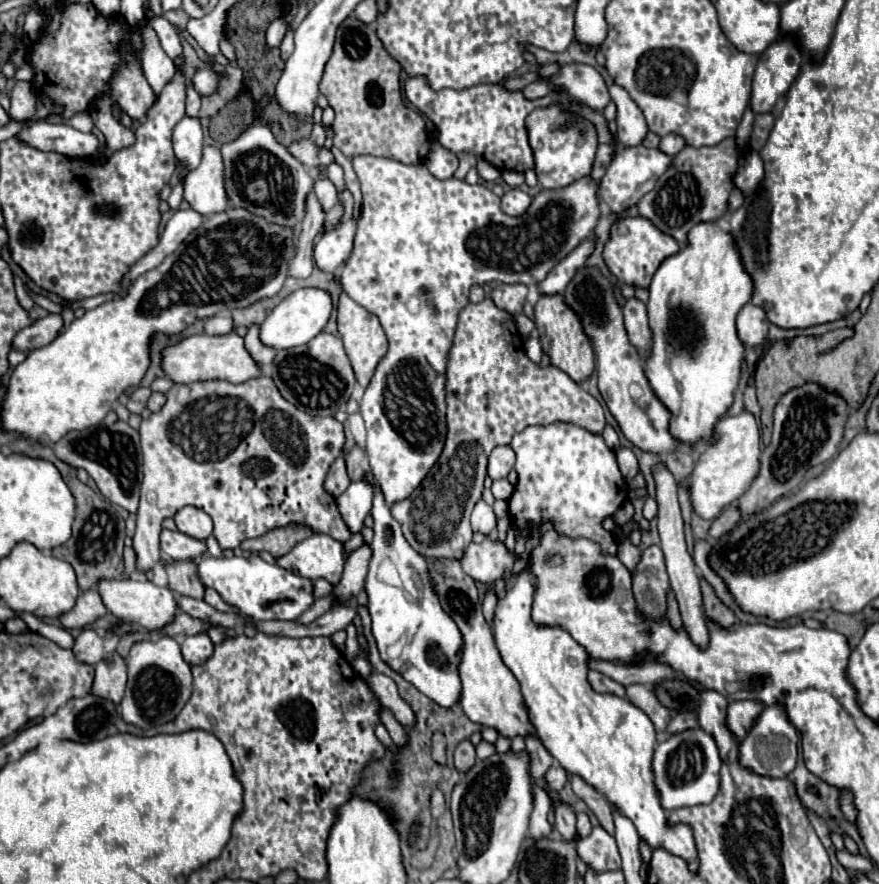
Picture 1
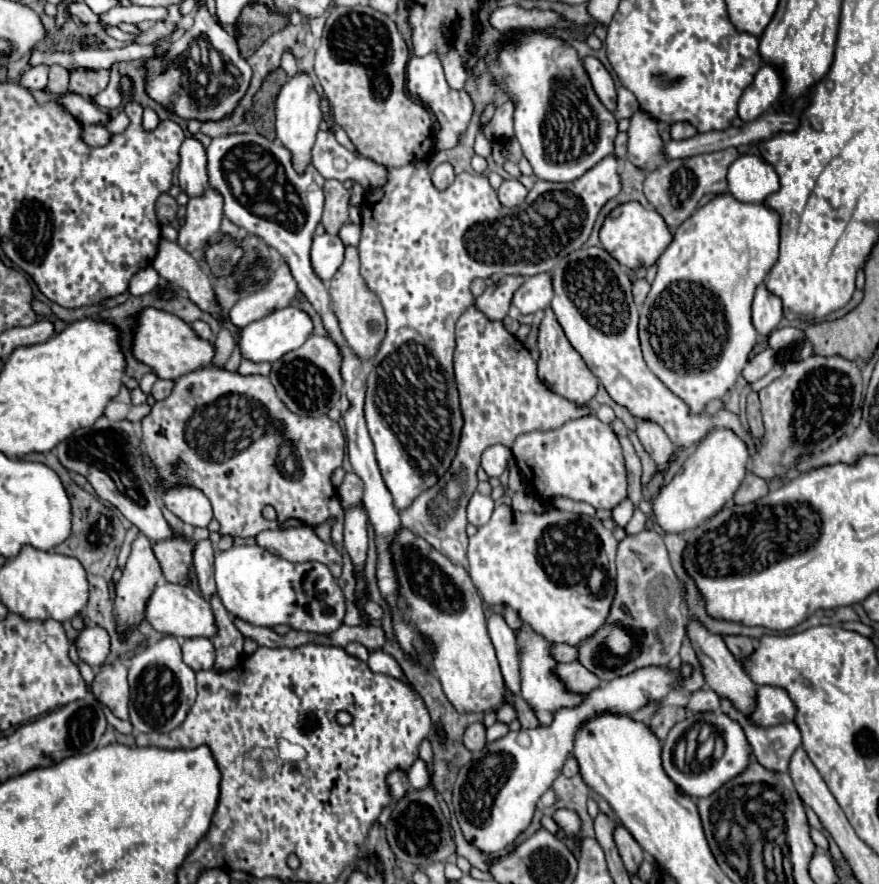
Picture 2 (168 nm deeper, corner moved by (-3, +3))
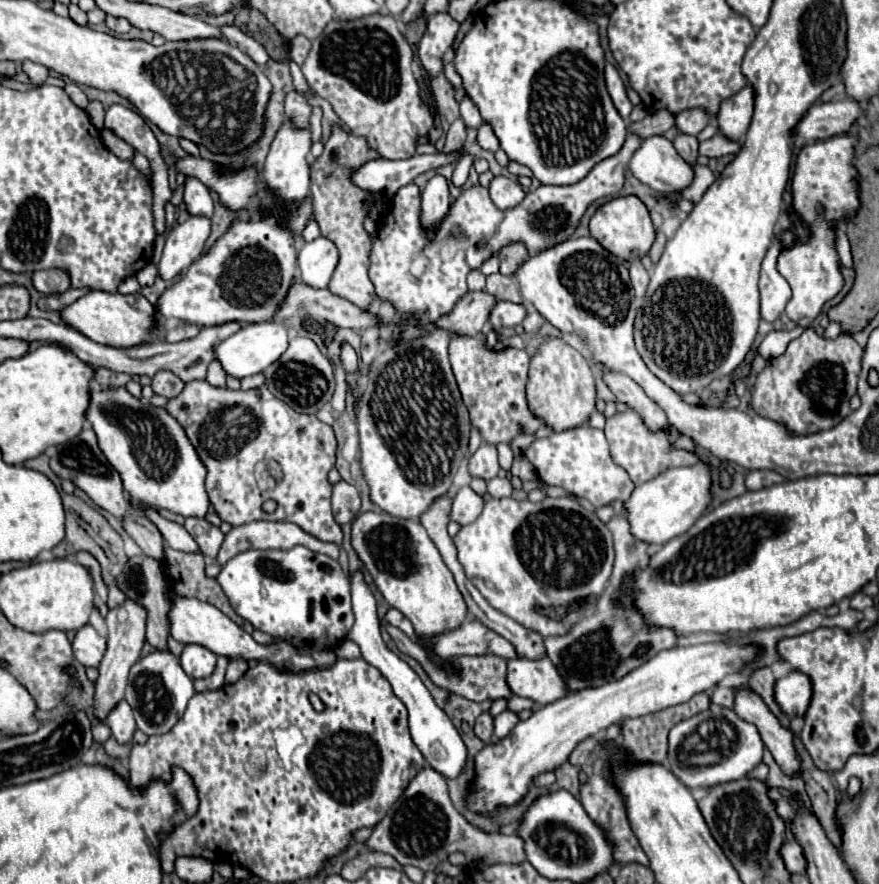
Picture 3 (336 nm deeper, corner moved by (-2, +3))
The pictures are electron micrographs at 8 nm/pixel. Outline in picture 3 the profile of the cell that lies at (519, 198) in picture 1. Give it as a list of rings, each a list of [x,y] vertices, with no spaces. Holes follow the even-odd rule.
[[[497,176],[491,186],[489,186],[489,194],[491,194],[491,200],[493,204],[499,208],[499,210],[509,210],[509,208],[515,208],[525,192],[521,188],[519,182],[511,180],[511,178],[505,178],[505,176]]]

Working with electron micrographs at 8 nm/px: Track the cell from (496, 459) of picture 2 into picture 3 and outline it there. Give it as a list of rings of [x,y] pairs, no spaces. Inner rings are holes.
[[[481,444],[477,452],[469,460],[469,472],[471,476],[491,480],[499,474],[499,462],[497,462],[497,448],[489,444]]]

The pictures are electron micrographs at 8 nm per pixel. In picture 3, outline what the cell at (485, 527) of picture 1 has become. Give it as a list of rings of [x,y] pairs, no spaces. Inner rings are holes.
[[[463,486],[455,494],[453,510],[451,510],[451,520],[459,522],[461,526],[471,524],[473,520],[477,520],[477,516],[481,516],[481,508],[483,506],[485,506],[483,498],[477,492],[473,492],[469,486]]]

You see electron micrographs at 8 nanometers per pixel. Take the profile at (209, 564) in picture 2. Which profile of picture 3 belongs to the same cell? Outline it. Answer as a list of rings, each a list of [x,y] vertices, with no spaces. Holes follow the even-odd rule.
[[[187,518],[183,526],[191,534],[191,538],[199,544],[199,552],[203,556],[209,556],[211,560],[215,560],[219,546],[223,542],[223,532],[211,524],[207,524],[203,518]]]

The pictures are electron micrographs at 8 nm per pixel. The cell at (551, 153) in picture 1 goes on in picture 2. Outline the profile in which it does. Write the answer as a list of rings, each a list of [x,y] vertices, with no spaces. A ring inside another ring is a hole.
[[[546,32],[514,34],[510,40],[504,40],[500,44],[498,58],[496,62],[488,62],[486,72],[492,76],[492,84],[504,90],[514,102],[514,136],[540,180],[572,182],[614,152],[618,122],[596,96],[588,72],[584,70],[582,58],[568,42]]]

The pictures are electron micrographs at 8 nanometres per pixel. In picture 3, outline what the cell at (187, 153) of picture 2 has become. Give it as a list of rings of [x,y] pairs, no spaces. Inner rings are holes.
[[[185,176],[183,202],[187,204],[189,214],[203,214],[203,216],[213,214],[213,198],[211,198],[209,188],[193,176]]]

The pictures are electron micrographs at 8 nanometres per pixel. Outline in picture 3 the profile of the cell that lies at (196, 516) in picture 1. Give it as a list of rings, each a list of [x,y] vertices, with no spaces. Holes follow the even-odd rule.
[[[125,388],[91,392],[91,404],[87,410],[87,418],[93,424],[93,430],[99,440],[99,448],[111,462],[111,466],[121,474],[125,490],[139,502],[151,504],[155,508],[167,508],[169,512],[181,514],[185,518],[205,518],[209,510],[209,498],[205,492],[205,466],[199,460],[195,448],[187,440],[183,428],[171,418],[165,408],[149,406],[143,400],[133,398]]]

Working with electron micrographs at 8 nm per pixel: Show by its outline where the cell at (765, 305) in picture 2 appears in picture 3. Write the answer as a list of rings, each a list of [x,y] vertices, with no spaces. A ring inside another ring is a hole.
[[[777,232],[761,266],[761,278],[759,278],[761,318],[767,322],[775,322],[785,312],[785,306],[791,300],[791,288],[787,280],[777,272],[775,264],[781,248],[791,246],[793,240],[795,240],[793,232]]]

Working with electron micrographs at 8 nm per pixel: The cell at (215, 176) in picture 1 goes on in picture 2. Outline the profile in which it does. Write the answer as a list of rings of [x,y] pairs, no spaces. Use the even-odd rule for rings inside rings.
[[[206,188],[206,192],[198,198],[190,198],[188,214],[184,224],[178,230],[176,242],[188,252],[202,252],[206,242],[220,230],[222,220],[222,198],[214,188]]]

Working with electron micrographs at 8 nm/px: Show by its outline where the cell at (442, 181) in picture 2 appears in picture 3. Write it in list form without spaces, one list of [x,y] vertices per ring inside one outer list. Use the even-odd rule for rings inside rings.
[[[435,174],[421,194],[421,224],[431,234],[431,230],[443,220],[451,204],[449,182],[441,174]]]

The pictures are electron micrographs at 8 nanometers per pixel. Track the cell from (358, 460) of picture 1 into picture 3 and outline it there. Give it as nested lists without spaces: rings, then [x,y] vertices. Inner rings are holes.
[[[341,480],[333,486],[333,496],[331,496],[331,506],[333,506],[333,516],[339,524],[347,524],[347,522],[353,522],[359,514],[359,508],[361,508],[361,496],[359,496],[359,490]]]

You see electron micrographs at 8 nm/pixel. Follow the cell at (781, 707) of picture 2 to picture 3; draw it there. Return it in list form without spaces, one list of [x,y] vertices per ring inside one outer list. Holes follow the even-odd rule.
[[[791,672],[777,680],[773,696],[781,712],[785,712],[785,716],[803,716],[811,700],[811,682],[805,674]]]

